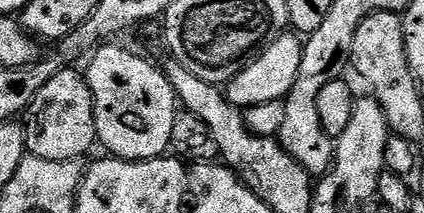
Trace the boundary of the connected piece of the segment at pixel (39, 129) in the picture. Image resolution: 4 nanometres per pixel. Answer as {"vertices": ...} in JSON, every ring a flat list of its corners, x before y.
{"vertices":[[71,67,52,75,36,99,24,111,26,151,31,157,53,161,78,161,98,141,98,128,94,118,94,100,90,85,81,72]]}

